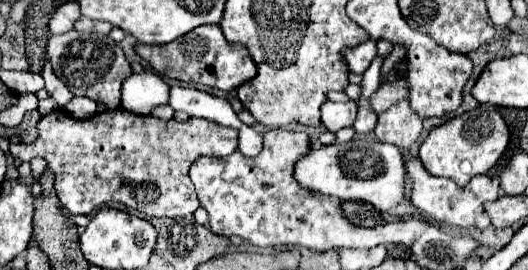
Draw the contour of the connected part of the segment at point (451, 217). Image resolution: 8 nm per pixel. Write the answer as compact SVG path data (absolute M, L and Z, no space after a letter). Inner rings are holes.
M410 153L404 157L404 161L406 161L406 171L408 171L408 175L414 181L412 203L420 211L428 213L434 221L452 223L452 225L458 225L458 227L472 227L476 217L484 213L484 203L486 201L496 201L500 197L500 185L498 185L500 181L492 179L488 175L478 175L466 187L458 187L452 179L428 175L424 165L418 159L414 159Z

